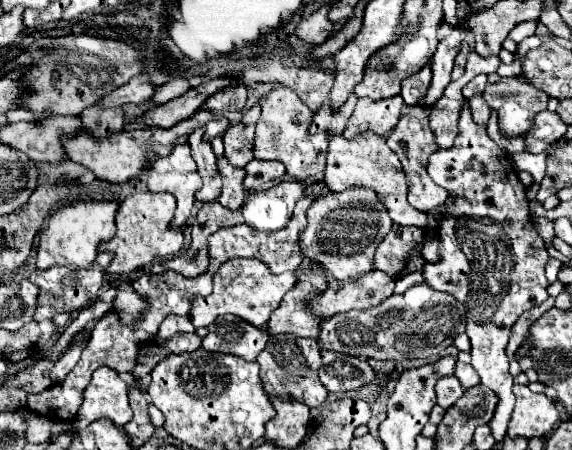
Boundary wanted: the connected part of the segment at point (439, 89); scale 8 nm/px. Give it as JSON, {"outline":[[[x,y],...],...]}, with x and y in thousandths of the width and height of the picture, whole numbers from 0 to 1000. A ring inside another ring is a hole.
{"outline":[[[806,53],[799,62],[792,62],[785,71],[785,80],[778,80],[767,102],[764,116],[757,124],[753,138],[753,156],[757,156],[757,178],[750,191],[750,204],[743,213],[743,222],[736,222],[736,231],[760,231],[760,222],[774,209],[778,191],[788,182],[788,156],[795,142],[795,124],[806,111],[806,93],[813,89],[820,71],[813,71],[813,62],[806,62]]]}

